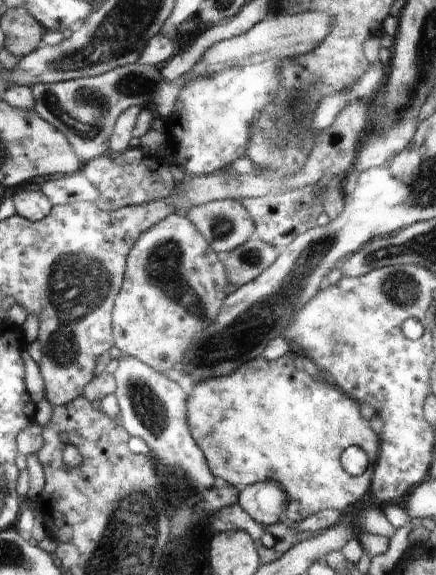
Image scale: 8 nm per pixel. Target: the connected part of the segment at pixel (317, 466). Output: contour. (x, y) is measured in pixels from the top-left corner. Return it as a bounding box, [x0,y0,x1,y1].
[187,351,380,524]

